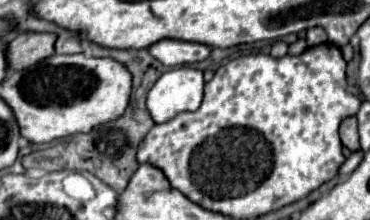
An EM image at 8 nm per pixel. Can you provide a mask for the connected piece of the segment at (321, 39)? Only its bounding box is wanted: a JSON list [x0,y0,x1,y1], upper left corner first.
[306,27,328,47]

